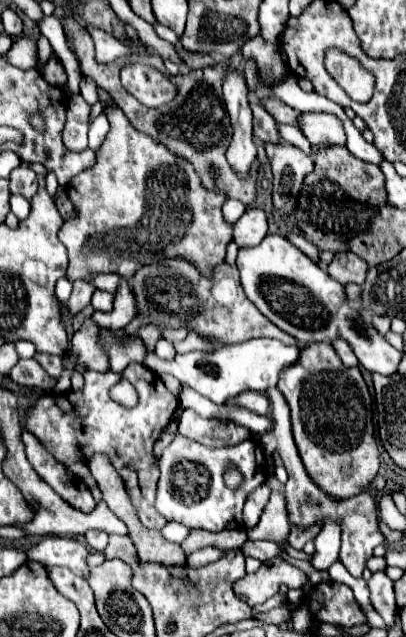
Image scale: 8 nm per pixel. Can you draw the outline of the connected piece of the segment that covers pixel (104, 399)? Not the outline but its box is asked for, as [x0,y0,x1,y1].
[26,363,178,531]

